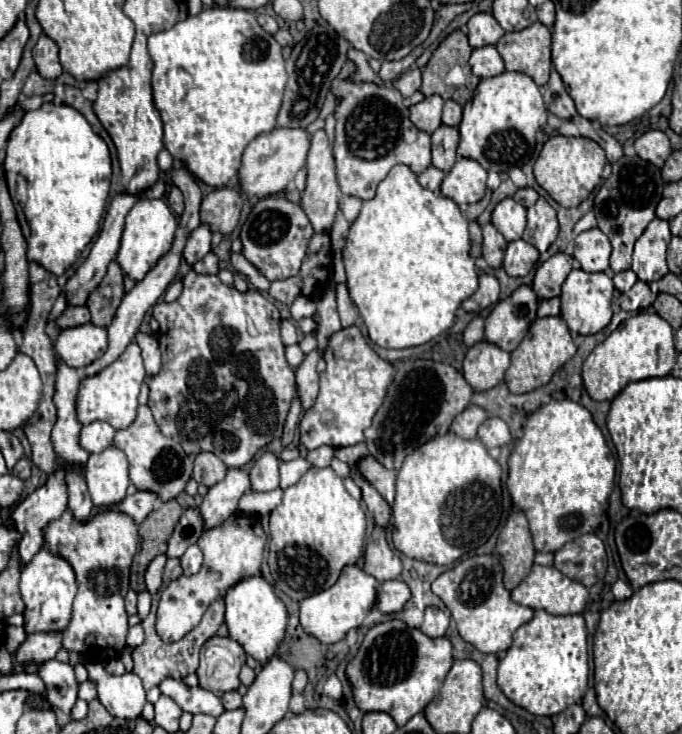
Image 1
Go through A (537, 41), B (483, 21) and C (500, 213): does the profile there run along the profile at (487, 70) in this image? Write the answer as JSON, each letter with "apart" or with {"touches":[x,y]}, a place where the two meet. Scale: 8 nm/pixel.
{"A":{"touches":[501,57]},"B":{"touches":[484,46]},"C":"apart"}

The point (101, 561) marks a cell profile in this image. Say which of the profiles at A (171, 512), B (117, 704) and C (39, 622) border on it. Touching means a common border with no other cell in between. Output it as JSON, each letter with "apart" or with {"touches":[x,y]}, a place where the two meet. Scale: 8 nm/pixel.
{"A":{"touches":[134,555]},"B":{"touches":[94,661]},"C":{"touches":[75,581]}}

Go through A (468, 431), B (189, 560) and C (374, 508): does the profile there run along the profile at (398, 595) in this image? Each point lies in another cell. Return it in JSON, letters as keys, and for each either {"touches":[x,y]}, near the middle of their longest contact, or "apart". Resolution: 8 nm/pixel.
{"A":"apart","B":"apart","C":"apart"}

